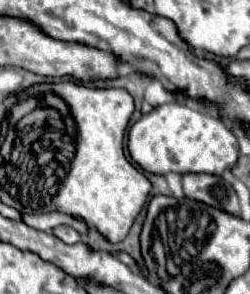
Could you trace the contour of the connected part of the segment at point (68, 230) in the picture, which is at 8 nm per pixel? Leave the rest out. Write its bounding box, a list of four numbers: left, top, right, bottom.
[52,226,82,244]

